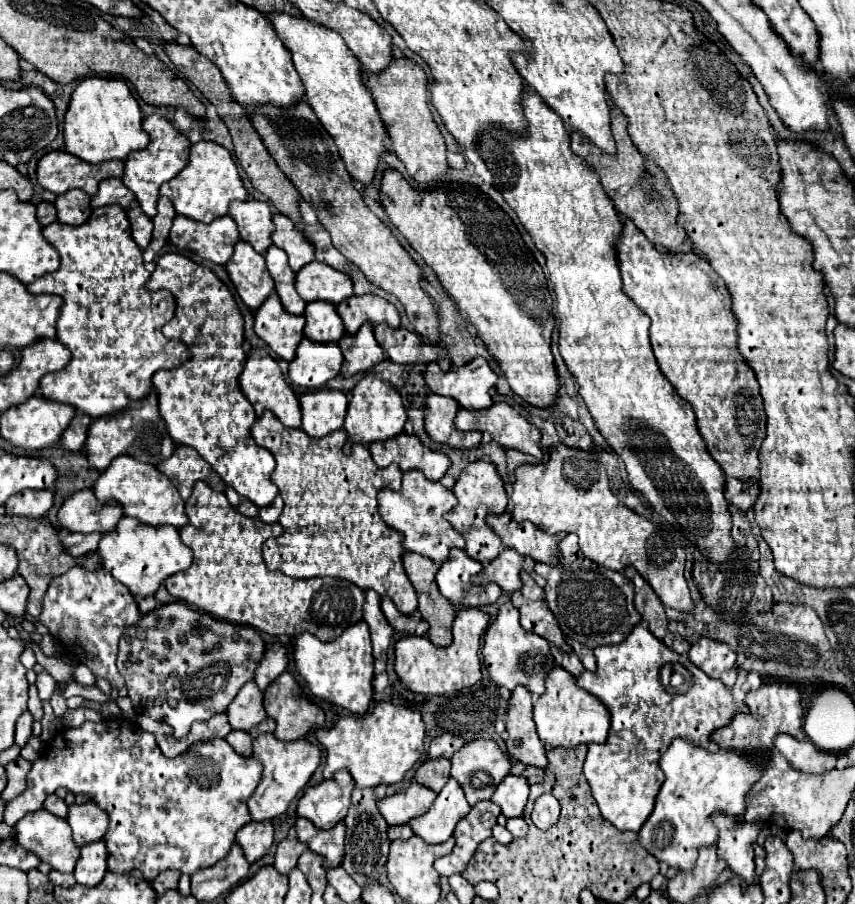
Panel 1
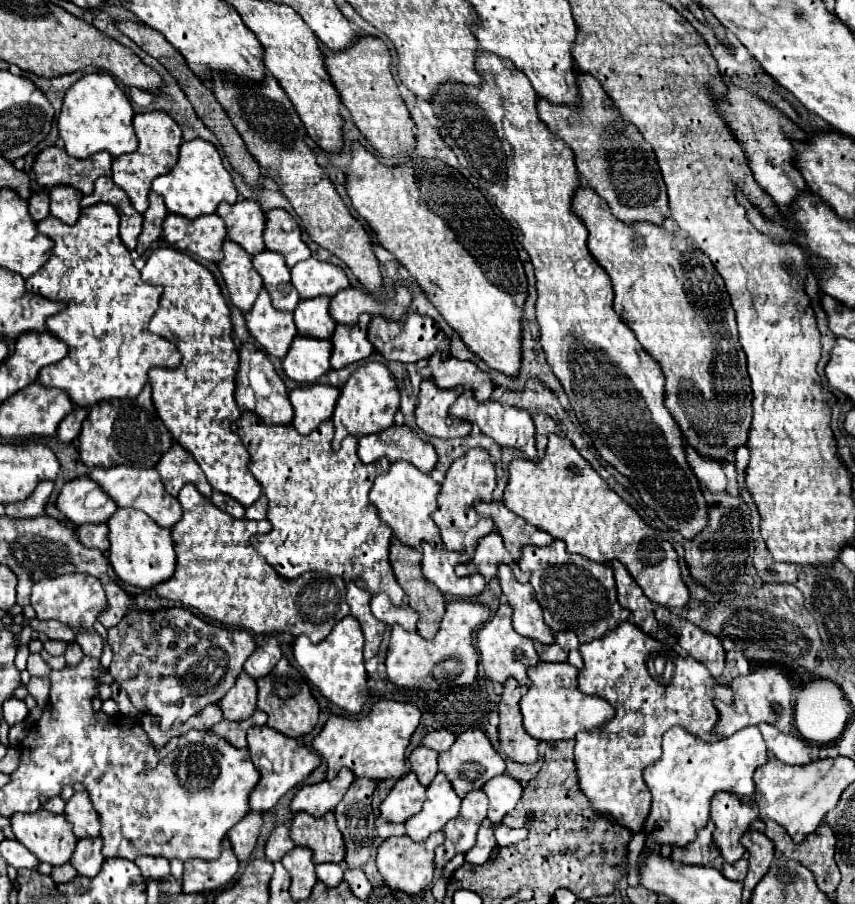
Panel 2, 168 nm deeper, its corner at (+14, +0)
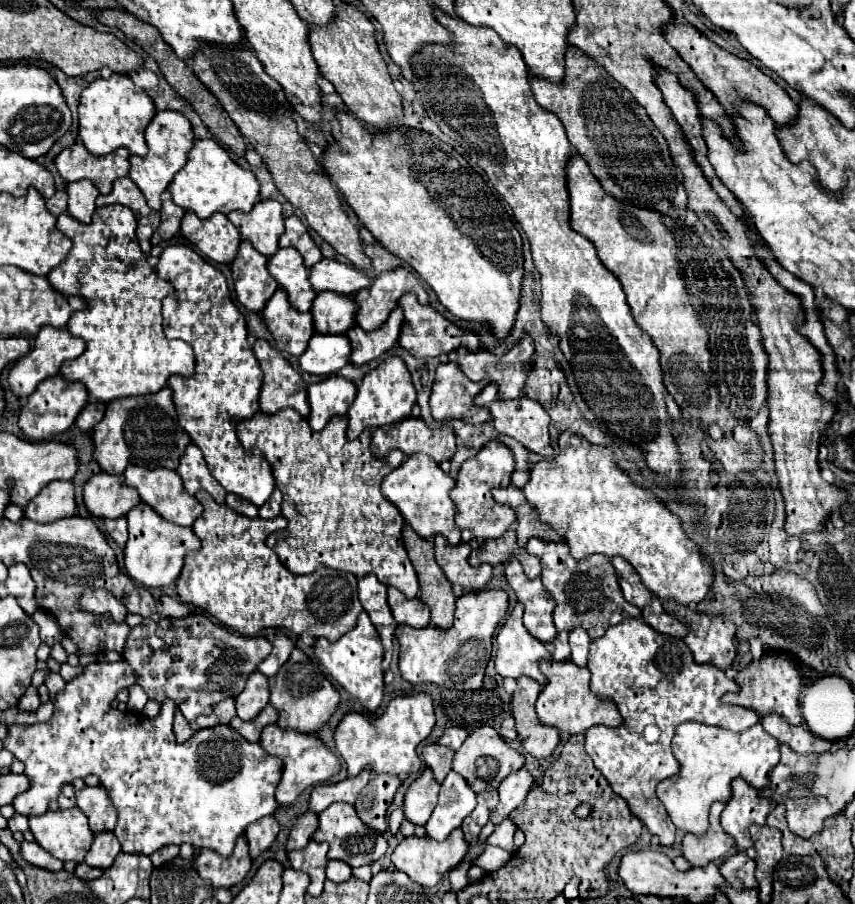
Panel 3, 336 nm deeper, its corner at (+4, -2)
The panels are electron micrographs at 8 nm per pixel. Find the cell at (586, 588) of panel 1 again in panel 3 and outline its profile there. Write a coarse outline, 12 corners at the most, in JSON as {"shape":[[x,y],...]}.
{"shape":[[530,539],[558,631],[592,639],[640,617],[610,561],[580,571],[566,543]]}

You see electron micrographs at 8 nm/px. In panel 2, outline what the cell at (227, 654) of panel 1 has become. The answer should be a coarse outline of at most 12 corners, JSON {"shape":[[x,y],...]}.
{"shape":[[186,607],[108,629],[108,673],[160,719],[218,703],[258,647]]}

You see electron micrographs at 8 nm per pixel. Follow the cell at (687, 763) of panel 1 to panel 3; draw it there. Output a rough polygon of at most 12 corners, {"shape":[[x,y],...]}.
{"shape":[[760,723],[742,733],[678,725],[680,771],[656,793],[702,837],[732,779],[756,789],[780,761]]}

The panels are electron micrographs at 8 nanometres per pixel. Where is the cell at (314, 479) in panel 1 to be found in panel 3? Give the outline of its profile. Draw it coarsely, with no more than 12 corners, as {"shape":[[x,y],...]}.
{"shape":[[296,411],[236,427],[262,451],[288,527],[266,545],[294,575],[322,567],[412,599],[404,519],[346,415]]}

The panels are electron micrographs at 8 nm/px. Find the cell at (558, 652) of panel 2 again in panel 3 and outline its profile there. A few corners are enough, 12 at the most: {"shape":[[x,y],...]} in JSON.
{"shape":[[562,631],[552,641],[552,659],[568,661],[568,633]]}

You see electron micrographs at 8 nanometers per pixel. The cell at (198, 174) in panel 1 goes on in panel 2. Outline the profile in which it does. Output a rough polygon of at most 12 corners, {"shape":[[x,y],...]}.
{"shape":[[180,145],[174,169],[152,181],[170,213],[194,219],[236,203],[218,149]]}

